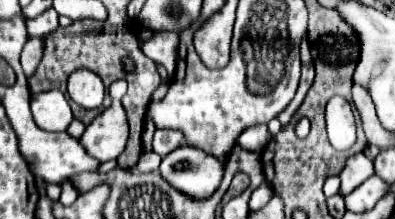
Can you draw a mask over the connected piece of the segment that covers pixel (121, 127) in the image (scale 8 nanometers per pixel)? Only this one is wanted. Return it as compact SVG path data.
M111 89L112 105L108 109L104 109L84 131L84 135L80 137L80 143L84 145L84 149L104 161L110 159L118 159L124 149L126 149L126 141L128 141L128 119L126 119L126 111L122 107L121 93Z

